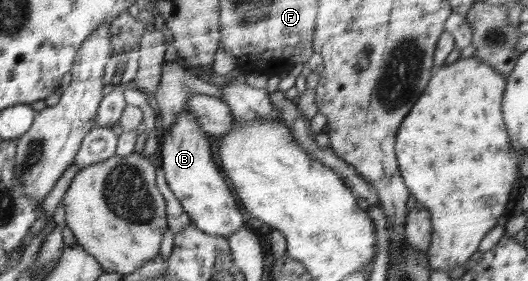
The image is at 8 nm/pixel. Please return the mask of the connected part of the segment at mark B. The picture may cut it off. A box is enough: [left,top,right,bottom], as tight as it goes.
[159,110,243,237]

